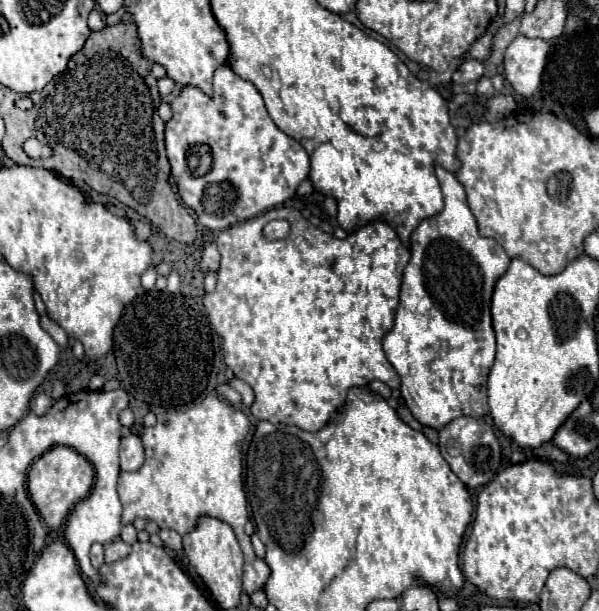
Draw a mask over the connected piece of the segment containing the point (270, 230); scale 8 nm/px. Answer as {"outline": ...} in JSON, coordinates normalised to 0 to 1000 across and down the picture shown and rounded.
{"outline":[[[451,362],[441,375],[441,385],[444,391],[474,391],[481,385],[484,372],[477,362]]]}

